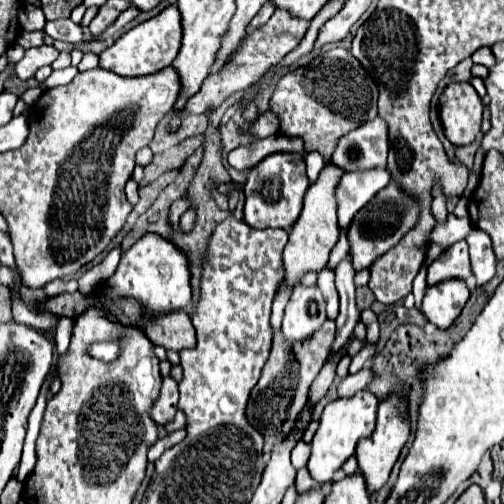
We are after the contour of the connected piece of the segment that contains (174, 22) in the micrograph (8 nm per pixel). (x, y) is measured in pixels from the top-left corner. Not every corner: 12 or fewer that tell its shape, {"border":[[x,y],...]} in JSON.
{"border":[[169,5],[135,25],[99,55],[123,77],[173,63],[183,39]]}

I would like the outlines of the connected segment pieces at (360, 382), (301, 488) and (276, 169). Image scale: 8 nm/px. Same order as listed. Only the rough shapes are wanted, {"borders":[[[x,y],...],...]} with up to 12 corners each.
{"borders":[[[369,367],[349,375],[337,387],[339,397],[351,397],[367,387]],[[307,467],[297,471],[297,491],[305,493],[313,487]],[[299,153],[247,175],[245,223],[291,229],[309,189]]]}

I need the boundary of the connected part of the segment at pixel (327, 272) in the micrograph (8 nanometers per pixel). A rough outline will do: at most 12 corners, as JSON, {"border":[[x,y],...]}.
{"border":[[319,271],[317,287],[327,303],[327,317],[335,319],[339,311],[335,271]]}

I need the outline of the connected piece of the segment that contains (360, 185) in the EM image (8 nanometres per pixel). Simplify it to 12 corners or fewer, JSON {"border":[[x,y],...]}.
{"border":[[387,169],[343,173],[337,215],[343,229],[391,181]]}

